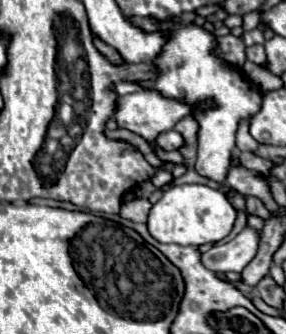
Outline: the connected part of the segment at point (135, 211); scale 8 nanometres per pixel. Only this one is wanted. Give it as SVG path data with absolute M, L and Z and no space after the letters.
M135 197L127 203L123 203L121 207L121 217L123 219L129 219L129 221L137 221L137 223L145 223L147 221L147 213L151 209L151 203L149 199L143 199L143 197Z

